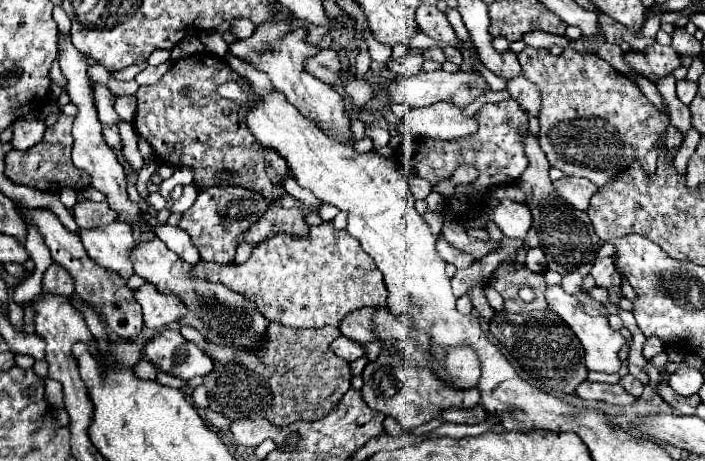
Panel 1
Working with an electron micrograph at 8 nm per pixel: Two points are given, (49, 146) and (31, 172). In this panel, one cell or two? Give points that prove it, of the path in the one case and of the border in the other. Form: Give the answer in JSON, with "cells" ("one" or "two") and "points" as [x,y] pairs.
{"cells":"one","points":[[34,153]]}

